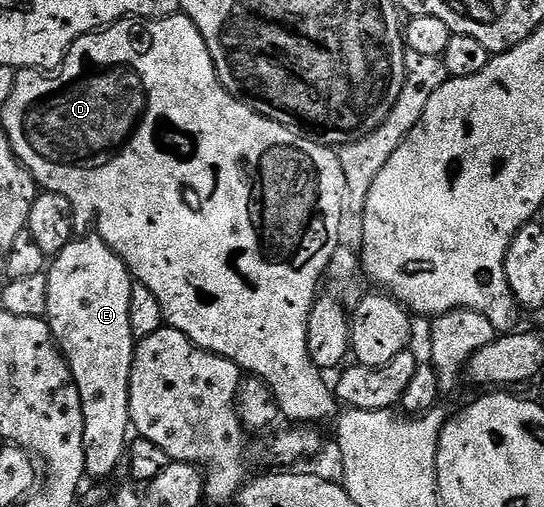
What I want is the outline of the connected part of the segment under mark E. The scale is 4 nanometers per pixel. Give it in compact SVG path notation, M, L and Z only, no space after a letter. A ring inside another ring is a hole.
M97 236L76 237L68 246L50 259L46 271L49 280L49 308L46 323L55 337L63 358L73 372L77 392L81 396L81 408L85 420L85 468L86 477L107 478L119 465L124 465L129 454L129 437L133 427L129 412L129 380L133 368L133 356L137 340L133 328L129 328L129 296L132 276L122 260Z

